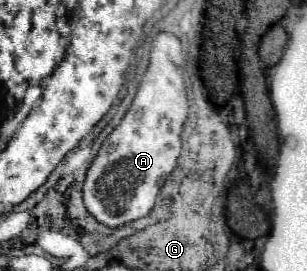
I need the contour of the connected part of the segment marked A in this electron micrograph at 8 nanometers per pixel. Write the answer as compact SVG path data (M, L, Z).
M159 32L151 42L149 66L131 108L121 124L105 138L87 170L83 184L85 208L109 228L119 228L147 216L155 206L157 192L177 164L181 152L181 128L189 112L183 64L185 50L181 40L169 32Z

